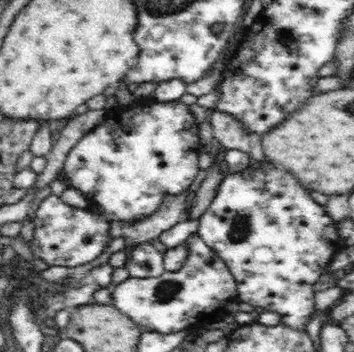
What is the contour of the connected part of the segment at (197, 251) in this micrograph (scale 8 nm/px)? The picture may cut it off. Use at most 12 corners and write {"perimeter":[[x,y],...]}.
{"perimeter":[[194,233],[188,260],[110,288],[112,305],[144,331],[254,311]]}

